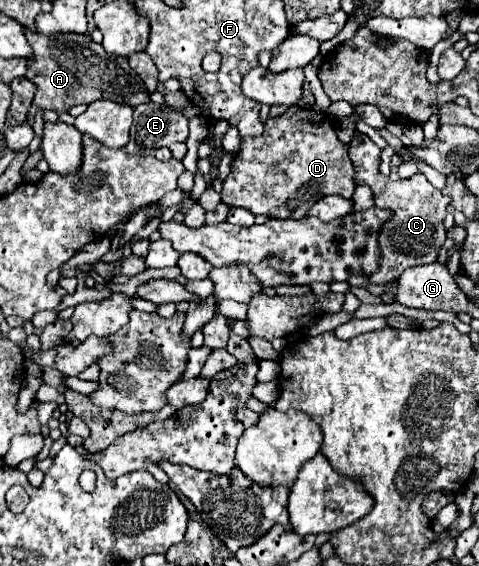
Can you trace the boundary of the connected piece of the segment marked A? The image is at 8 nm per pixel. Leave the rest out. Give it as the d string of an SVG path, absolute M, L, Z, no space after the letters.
M24 28L24 36L32 46L32 58L28 58L26 78L36 84L36 96L32 100L28 124L34 122L36 110L54 110L62 114L76 104L92 104L102 98L130 106L138 106L150 100L146 86L128 66L128 60L124 56L108 54L102 44L96 44L88 34L66 32L44 36L40 32Z

